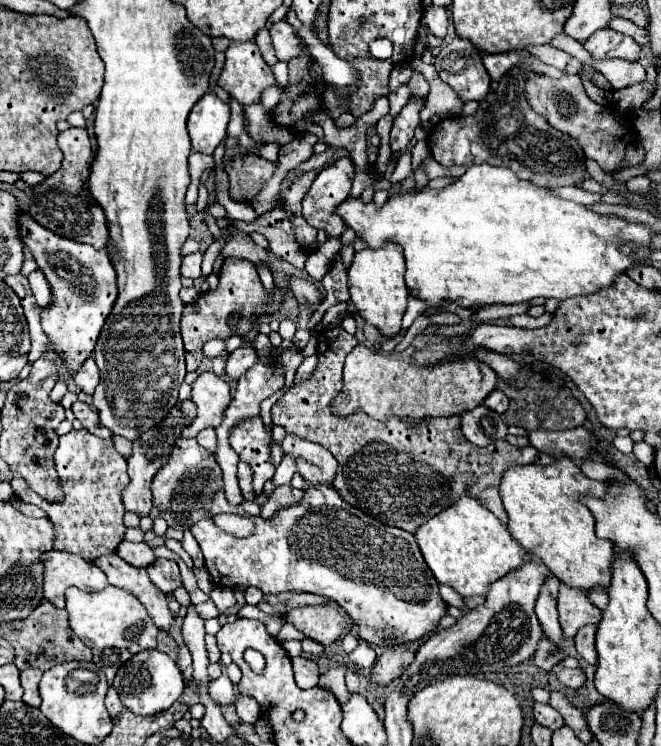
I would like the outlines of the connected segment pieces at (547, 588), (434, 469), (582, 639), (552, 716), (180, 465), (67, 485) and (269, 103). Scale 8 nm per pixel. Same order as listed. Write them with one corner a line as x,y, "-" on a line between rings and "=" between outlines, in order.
548,576
536,600
536,616
544,628
546,638
556,642
556,646
560,646
560,642
564,640
564,636
560,634
560,624
558,624
558,614
556,614
558,586
560,586
560,580
556,580
554,576
=
324,328
324,332
318,334
318,366
312,380
294,384
272,406
272,424
282,426
288,434
328,448
338,460
334,488
348,504
384,524
416,532
418,526
462,498
462,492
476,498
484,508
498,516
502,524
508,524
498,492
500,478
512,466
532,464
538,452
532,446
516,448
506,440
486,448
472,446
460,432
460,416
426,418
428,422
420,420
414,424
406,424
406,420
400,418
378,422
364,412
354,414
352,418
332,416
330,402
342,388
342,362
356,344
356,338
342,328
=
588,624
584,628
578,630
574,644
578,654
588,662
588,664
596,664
596,648
594,648
594,634
596,634
596,624
=
534,704
534,724
546,726
550,730
558,730
564,720
560,720
560,714
556,710
552,710
550,704
=
178,438
168,462
156,472
152,480
152,496
154,506
158,508
160,516
168,522
170,528
176,530
190,530
192,524
196,524
202,518
208,518
212,496
216,490
222,488
222,472
214,470
214,454
210,454
206,448
200,448
194,438
=
82,428
60,436
60,444
54,454
54,464
62,482
62,502
48,504
44,498
40,498
26,486
26,480
22,476
14,476
10,480
14,494
24,502
36,504
48,514
56,530
56,550
80,554
84,560
90,562
98,556
112,554
124,540
126,532
122,524
124,506
120,502
120,492
124,486
128,486
124,458
116,452
112,440
102,440
=
272,86
272,88
264,90
262,106
264,106
266,110
272,110
276,104
280,104
280,100
282,100
282,94
284,94
284,88
280,88
280,86

